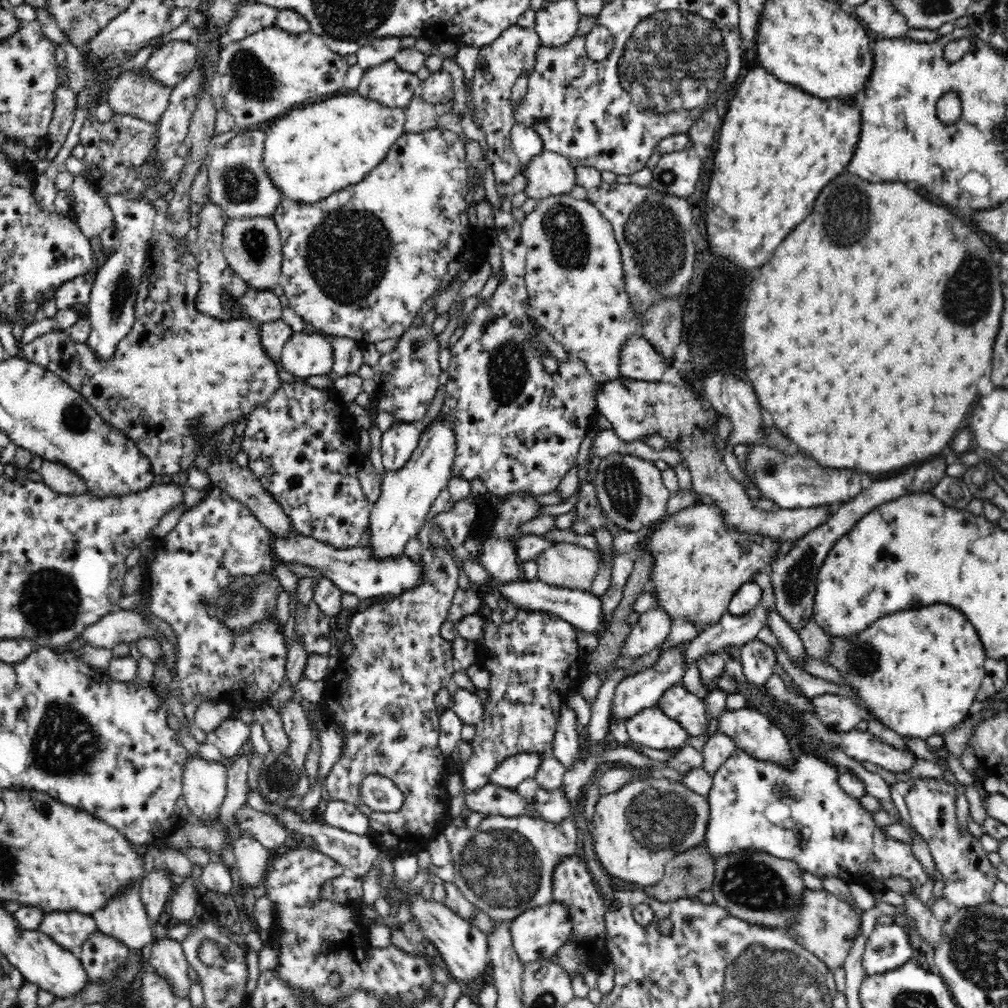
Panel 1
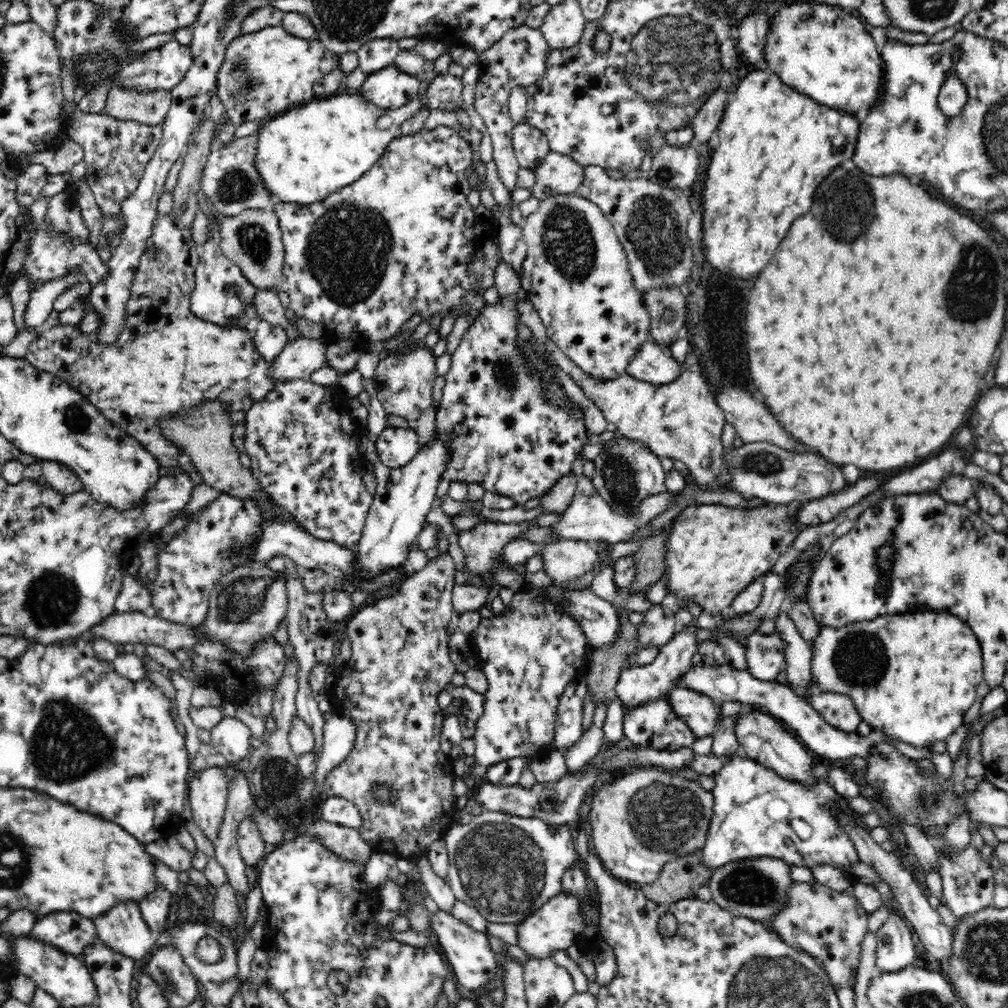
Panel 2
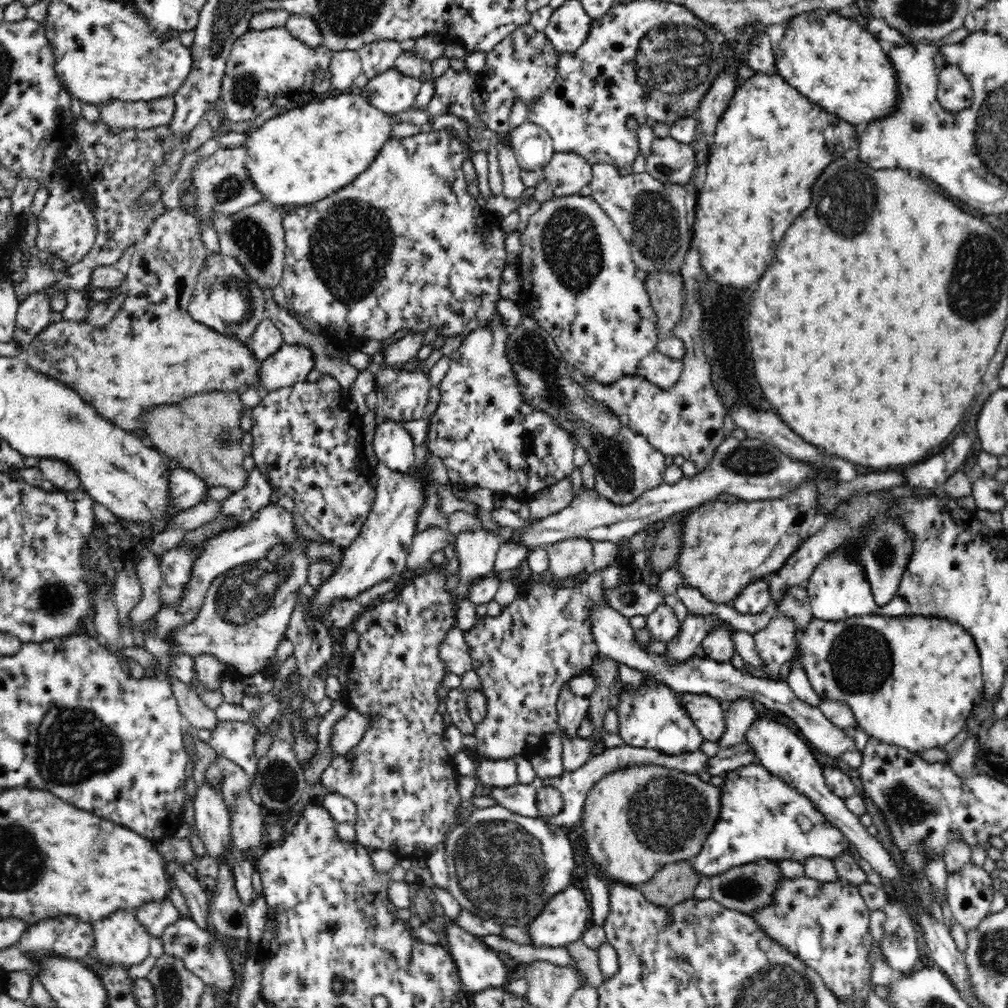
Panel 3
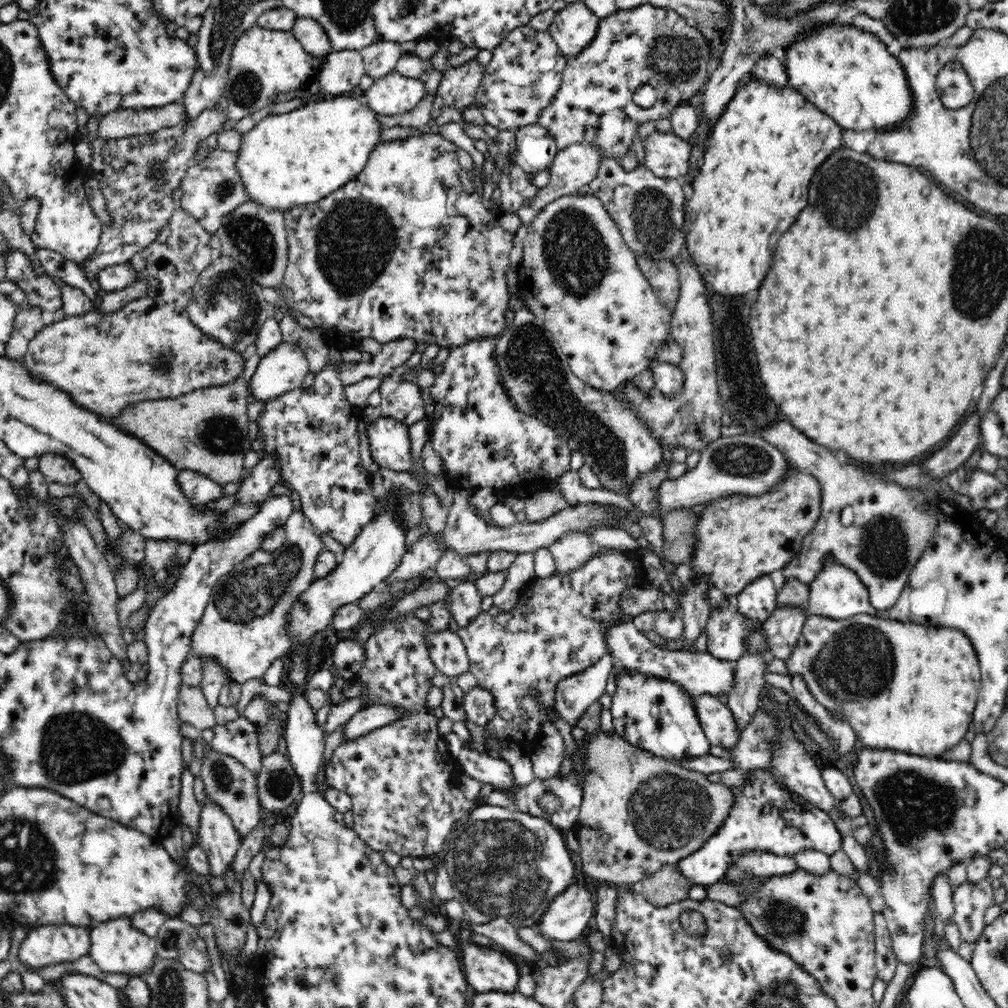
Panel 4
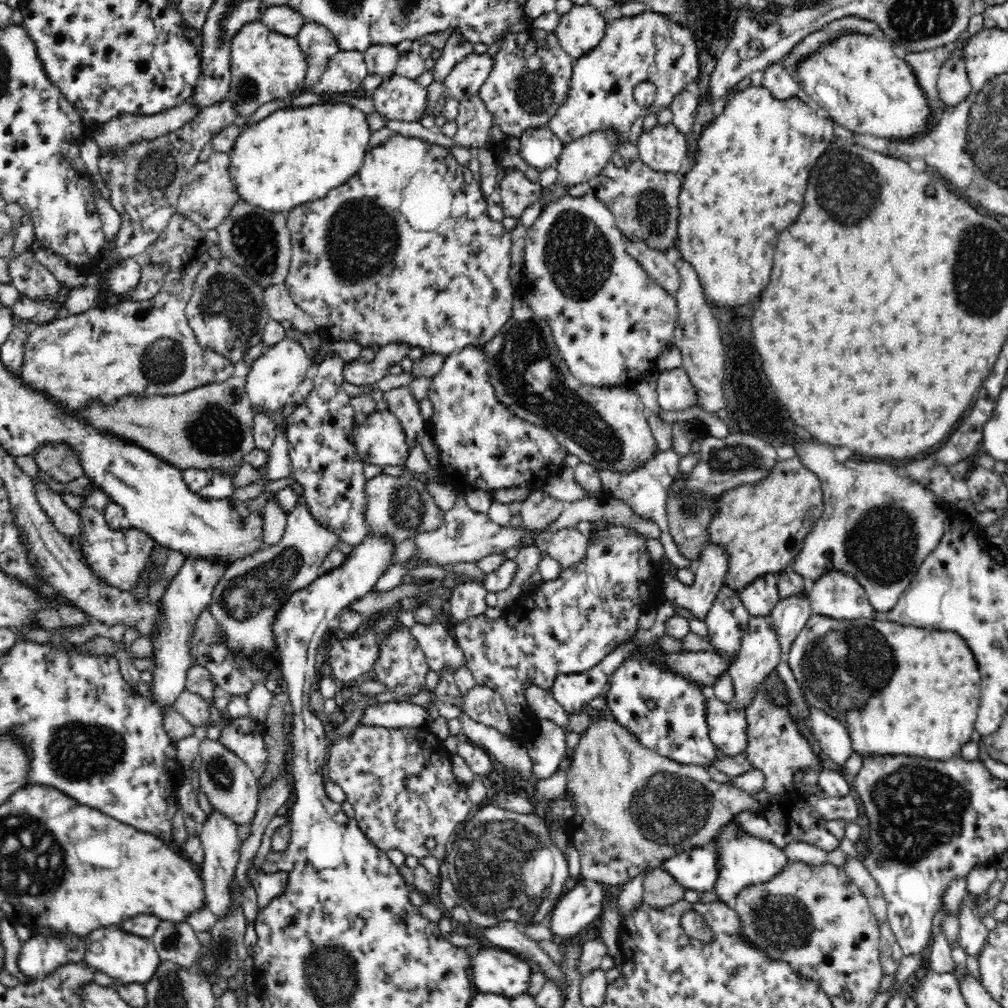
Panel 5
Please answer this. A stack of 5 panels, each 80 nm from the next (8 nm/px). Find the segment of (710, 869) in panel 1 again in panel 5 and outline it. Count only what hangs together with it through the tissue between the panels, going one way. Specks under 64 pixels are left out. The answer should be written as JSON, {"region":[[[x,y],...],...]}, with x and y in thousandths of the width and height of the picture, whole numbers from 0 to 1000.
{"region":[[[654,859],[643,863],[638,875],[639,895],[651,903],[657,903],[678,893],[679,883]]]}

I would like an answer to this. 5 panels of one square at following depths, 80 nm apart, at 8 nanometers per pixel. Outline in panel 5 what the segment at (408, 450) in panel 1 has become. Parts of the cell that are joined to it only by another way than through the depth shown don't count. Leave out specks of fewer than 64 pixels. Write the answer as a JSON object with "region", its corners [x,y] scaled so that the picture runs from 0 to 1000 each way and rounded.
{"region":[[[383,404],[365,411],[359,421],[351,418],[346,435],[363,460],[396,462],[405,454],[402,427],[395,414]]]}

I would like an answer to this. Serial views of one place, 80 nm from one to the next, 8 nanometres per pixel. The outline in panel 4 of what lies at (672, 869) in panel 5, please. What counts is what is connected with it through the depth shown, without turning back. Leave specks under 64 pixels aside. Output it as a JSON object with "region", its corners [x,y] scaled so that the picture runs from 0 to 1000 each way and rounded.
{"region":[[[753,762],[746,764],[743,775],[727,783],[731,787],[731,800],[722,809],[717,824],[705,830],[694,842],[667,857],[684,877],[700,881],[710,877],[719,868],[726,847],[729,852],[740,842],[760,842],[783,850],[796,842],[810,842],[820,848],[835,843],[835,829],[826,812],[790,785],[770,778],[765,766]]]}

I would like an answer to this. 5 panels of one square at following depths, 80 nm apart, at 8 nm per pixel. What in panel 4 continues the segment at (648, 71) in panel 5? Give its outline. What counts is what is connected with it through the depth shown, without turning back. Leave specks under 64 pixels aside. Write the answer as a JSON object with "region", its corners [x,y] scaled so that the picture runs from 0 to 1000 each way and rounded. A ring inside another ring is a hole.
{"region":[[[639,4],[638,6],[635,6],[635,8],[631,8],[629,10],[613,10],[611,14],[607,14],[607,16],[603,16],[603,18],[596,19],[593,34],[589,39],[589,42],[585,44],[583,48],[577,50],[575,54],[563,57],[557,89],[554,91],[553,97],[550,98],[548,104],[537,112],[535,123],[542,127],[542,129],[544,129],[544,131],[549,135],[551,141],[553,142],[554,150],[563,147],[563,145],[566,145],[567,143],[581,143],[581,141],[585,141],[586,143],[591,143],[596,146],[599,156],[613,156],[613,158],[617,159],[617,157],[626,150],[629,133],[635,123],[643,119],[651,120],[657,117],[664,117],[667,109],[669,109],[675,101],[690,98],[692,94],[694,95],[696,91],[698,91],[699,85],[703,79],[701,64],[705,61],[705,50],[704,44],[696,34],[696,31],[694,31],[691,27],[684,25],[681,18],[673,16],[673,14],[667,10],[663,10],[662,8],[649,8],[643,4]],[[641,83],[646,84],[650,88],[652,100],[646,107],[638,108],[628,100],[628,94],[633,86]]]}

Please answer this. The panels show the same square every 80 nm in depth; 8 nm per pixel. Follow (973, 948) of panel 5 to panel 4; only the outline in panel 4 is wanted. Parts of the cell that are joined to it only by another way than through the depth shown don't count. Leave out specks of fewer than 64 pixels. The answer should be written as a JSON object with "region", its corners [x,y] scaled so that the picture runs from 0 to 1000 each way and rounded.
{"region":[[[980,871],[968,877],[958,873],[944,887],[946,896],[946,914],[952,925],[953,933],[958,937],[968,937],[972,927],[976,925],[977,903],[986,897],[986,880]]]}

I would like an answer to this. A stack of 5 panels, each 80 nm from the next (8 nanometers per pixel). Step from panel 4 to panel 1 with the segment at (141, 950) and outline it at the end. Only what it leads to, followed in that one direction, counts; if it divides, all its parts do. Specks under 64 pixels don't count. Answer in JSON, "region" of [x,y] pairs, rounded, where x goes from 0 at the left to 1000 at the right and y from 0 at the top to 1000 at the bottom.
{"region":[[[139,877],[131,879],[127,883],[123,883],[123,887],[117,889],[117,893],[105,897],[90,910],[96,917],[96,923],[103,929],[112,931],[118,937],[122,937],[129,944],[140,944],[141,940],[149,938],[154,935],[153,927],[151,927],[151,917],[146,910],[141,894],[138,892]]]}

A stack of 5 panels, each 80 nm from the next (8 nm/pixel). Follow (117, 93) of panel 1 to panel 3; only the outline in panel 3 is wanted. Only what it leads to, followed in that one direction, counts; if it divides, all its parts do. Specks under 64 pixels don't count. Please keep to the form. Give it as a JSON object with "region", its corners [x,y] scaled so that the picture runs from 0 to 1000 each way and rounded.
{"region":[[[172,97],[155,99],[153,102],[119,102],[112,100],[98,107],[99,119],[109,132],[127,129],[149,129],[169,126],[176,111]]]}

